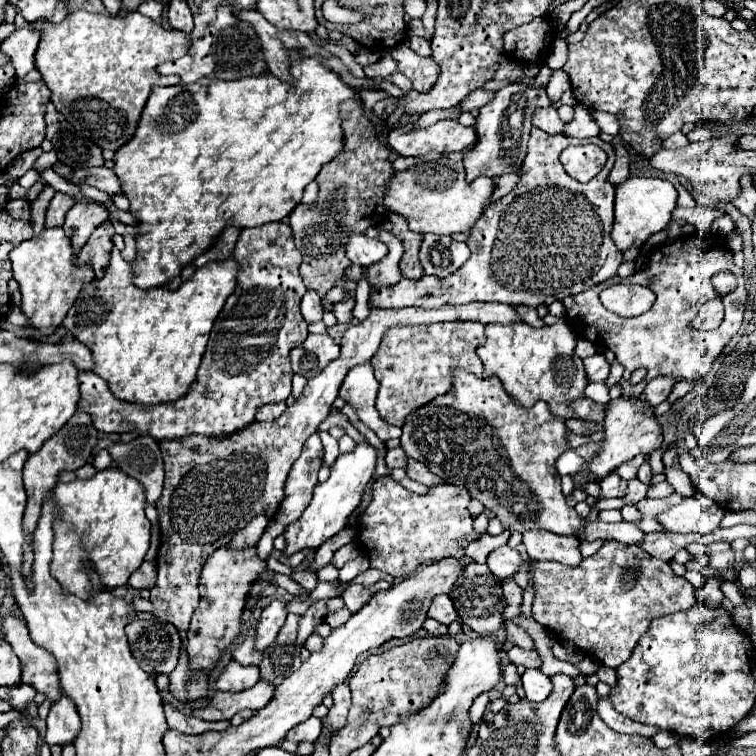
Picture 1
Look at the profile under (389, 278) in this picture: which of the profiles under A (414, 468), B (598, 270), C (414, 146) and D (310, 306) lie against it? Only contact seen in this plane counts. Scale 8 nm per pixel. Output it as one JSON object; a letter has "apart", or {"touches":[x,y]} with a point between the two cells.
{"A":"apart","B":{"touches":[388,286]},"C":"apart","D":"apart"}

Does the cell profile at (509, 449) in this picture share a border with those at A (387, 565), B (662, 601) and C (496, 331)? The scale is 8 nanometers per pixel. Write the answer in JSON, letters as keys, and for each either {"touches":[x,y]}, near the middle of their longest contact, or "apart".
{"A":{"touches":[459,486]},"B":{"touches":[621,542]},"C":{"touches":[519,404]}}

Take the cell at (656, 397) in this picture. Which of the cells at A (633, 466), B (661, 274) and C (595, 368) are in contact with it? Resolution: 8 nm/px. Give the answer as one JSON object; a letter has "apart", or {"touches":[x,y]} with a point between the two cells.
{"A":"apart","B":{"touches":[659,376]},"C":"apart"}

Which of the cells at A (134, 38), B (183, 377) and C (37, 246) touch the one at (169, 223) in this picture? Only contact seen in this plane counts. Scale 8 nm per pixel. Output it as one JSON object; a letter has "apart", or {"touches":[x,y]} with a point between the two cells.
{"A":{"touches":[143,110]},"B":{"touches":[137,286]},"C":"apart"}

